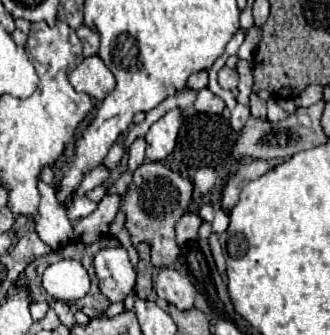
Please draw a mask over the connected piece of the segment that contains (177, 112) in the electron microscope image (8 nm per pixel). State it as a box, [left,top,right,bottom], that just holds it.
[146,108,182,162]

